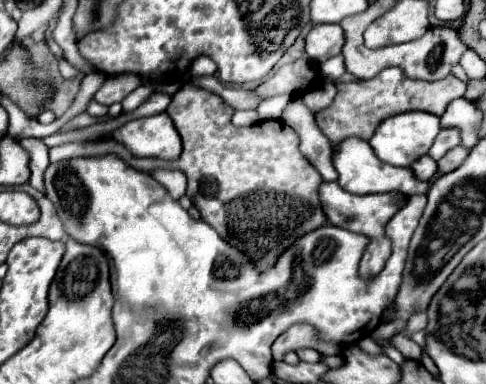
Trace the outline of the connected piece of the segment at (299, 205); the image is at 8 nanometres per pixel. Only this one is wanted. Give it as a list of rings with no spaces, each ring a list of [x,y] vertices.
[[[184,86],[180,92],[172,96],[172,101],[167,108],[180,138],[182,138],[182,154],[180,158],[168,162],[160,158],[136,158],[126,146],[114,142],[112,138],[100,138],[90,142],[68,142],[62,146],[54,146],[48,150],[50,162],[60,162],[76,156],[102,156],[102,154],[118,154],[124,162],[128,162],[136,170],[150,172],[154,168],[176,168],[186,174],[188,190],[186,196],[192,204],[200,210],[202,220],[214,226],[214,230],[232,246],[248,252],[248,256],[256,262],[258,270],[264,272],[274,266],[276,258],[294,244],[302,234],[316,230],[326,222],[320,200],[318,200],[318,186],[322,176],[314,170],[314,166],[300,154],[298,150],[298,134],[280,120],[264,120],[254,124],[252,128],[236,128],[230,122],[232,108],[216,94],[206,92],[196,86]]]

